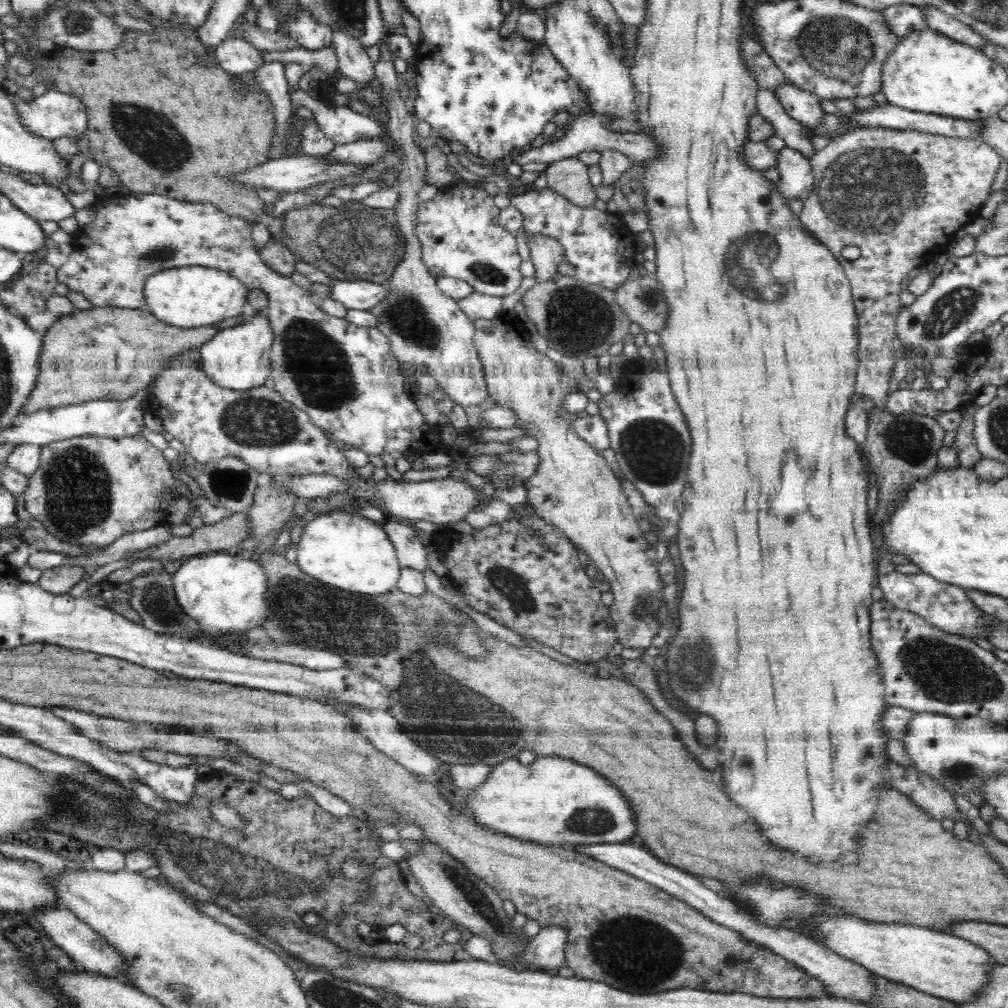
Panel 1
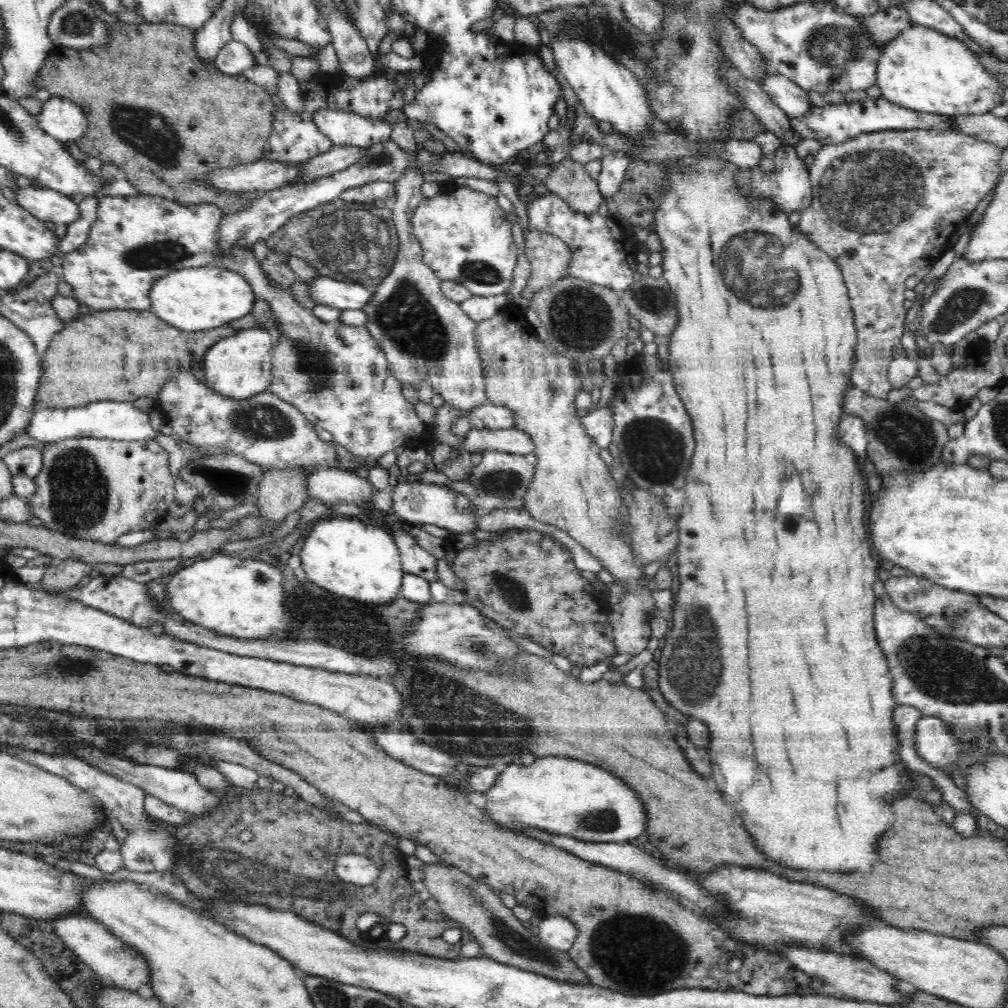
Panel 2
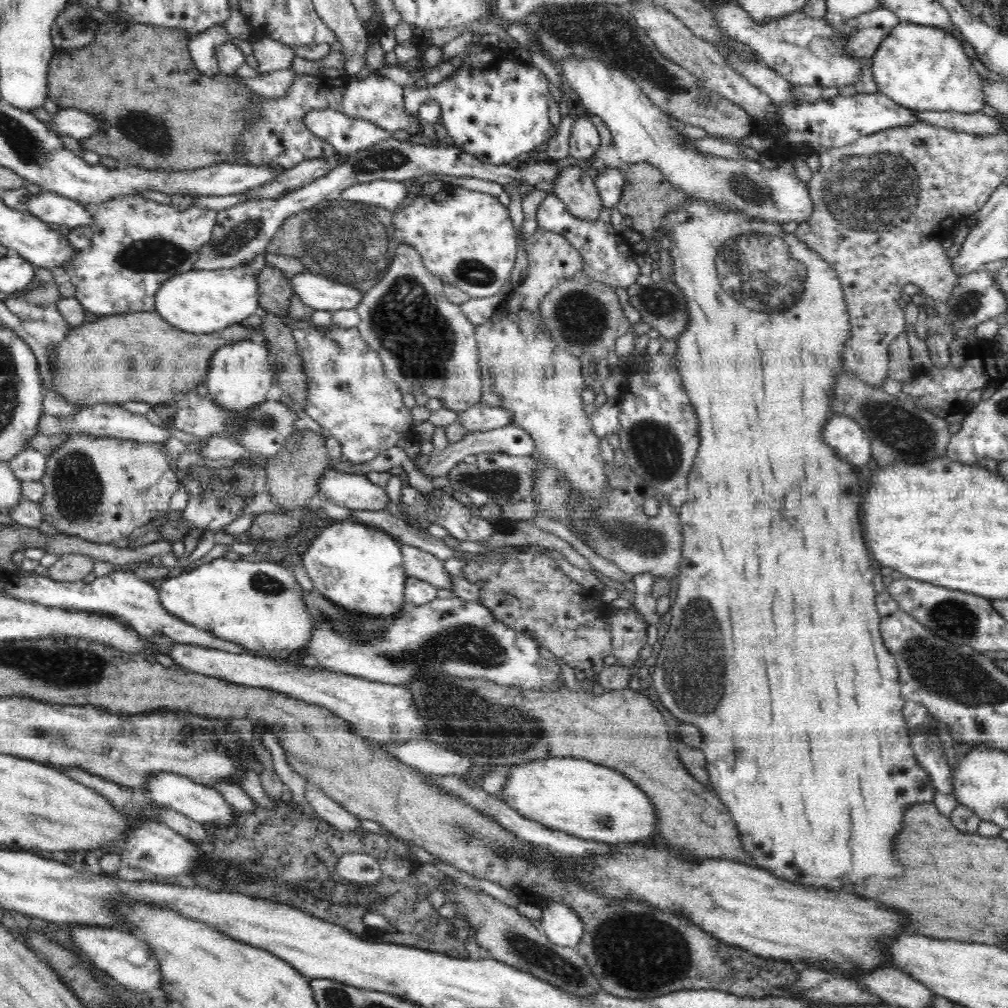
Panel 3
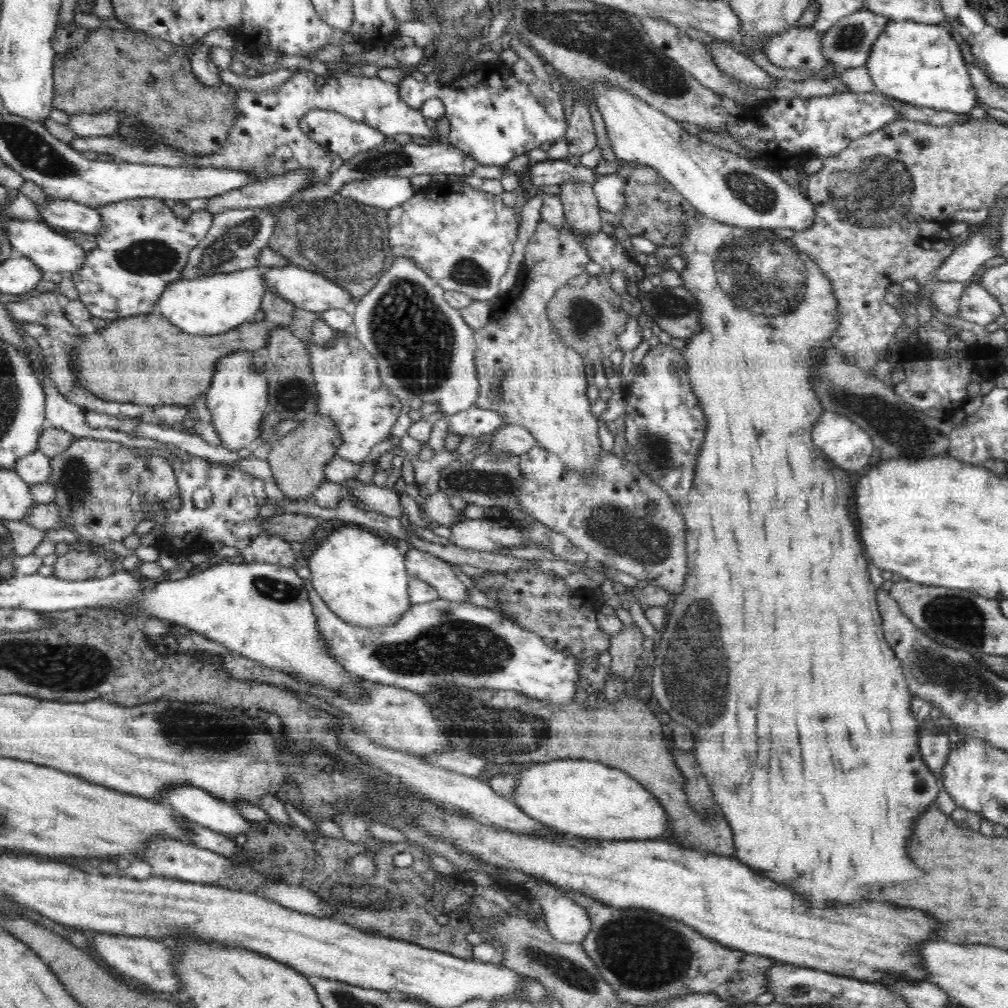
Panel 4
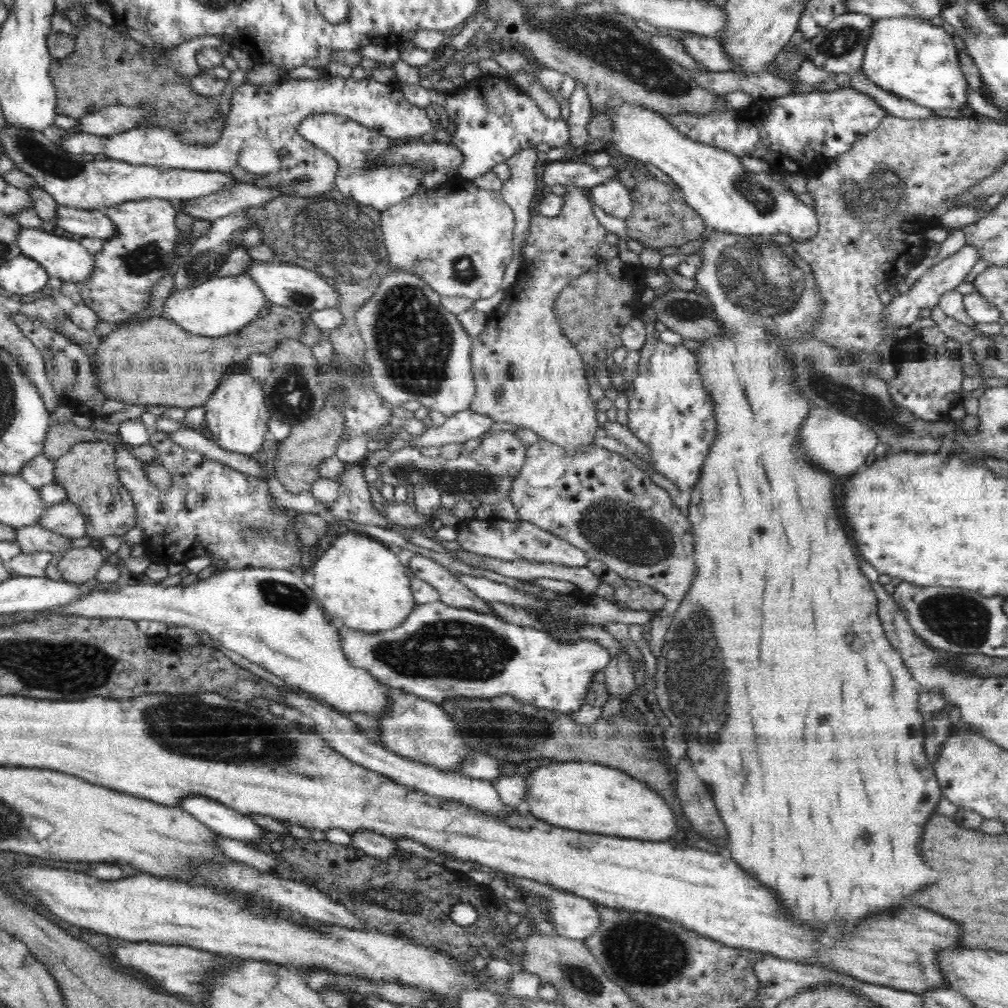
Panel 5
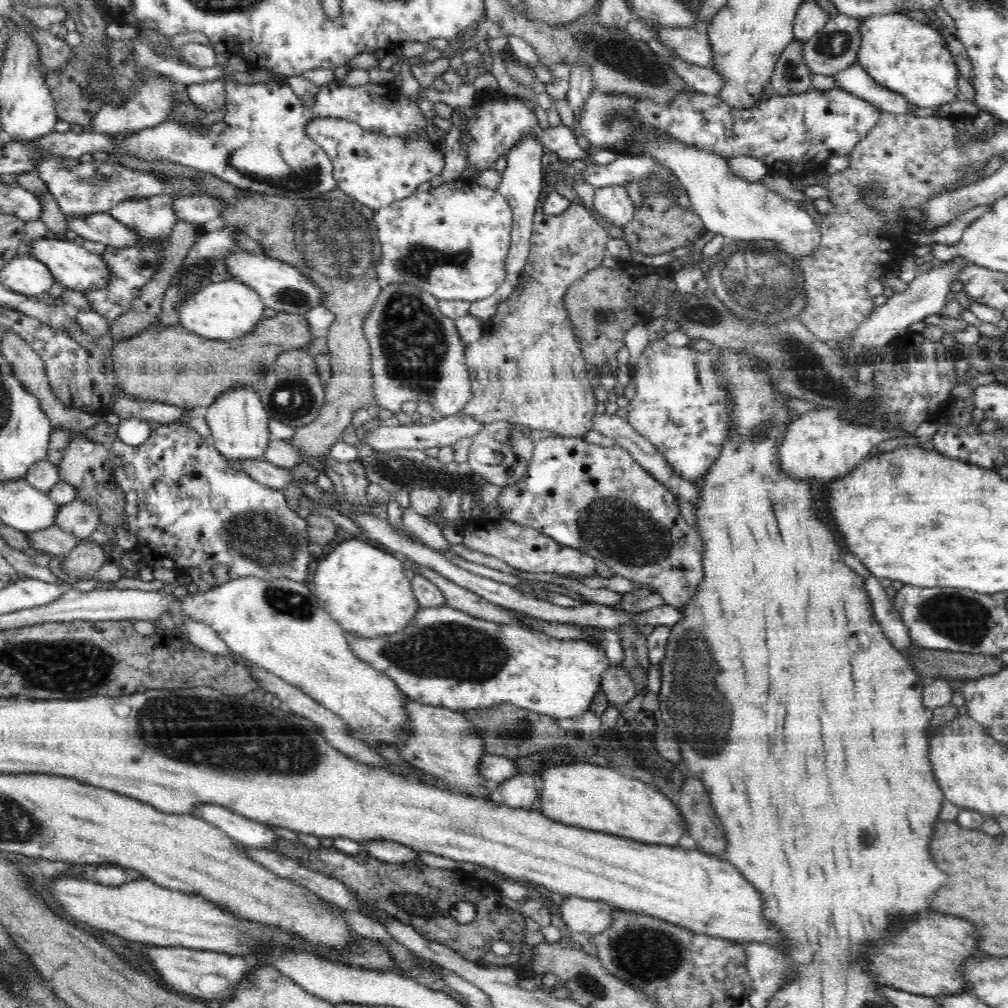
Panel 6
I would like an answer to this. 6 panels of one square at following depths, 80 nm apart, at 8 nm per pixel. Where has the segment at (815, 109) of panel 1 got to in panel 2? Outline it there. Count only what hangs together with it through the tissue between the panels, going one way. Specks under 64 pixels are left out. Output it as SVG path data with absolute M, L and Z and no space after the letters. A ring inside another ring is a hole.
M767 71L758 83L787 115L805 115L813 107L812 101L808 99L808 91L785 76Z

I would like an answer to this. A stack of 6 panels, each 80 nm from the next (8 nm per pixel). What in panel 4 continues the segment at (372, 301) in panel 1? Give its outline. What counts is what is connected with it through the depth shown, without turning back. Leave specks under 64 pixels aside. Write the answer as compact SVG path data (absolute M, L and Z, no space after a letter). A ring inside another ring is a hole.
M292 264L284 268L262 267L259 276L262 276L265 288L274 292L276 297L308 313L320 314L329 309L350 309L354 305L346 289L342 289L334 281L329 281L326 275L310 272L298 265Z

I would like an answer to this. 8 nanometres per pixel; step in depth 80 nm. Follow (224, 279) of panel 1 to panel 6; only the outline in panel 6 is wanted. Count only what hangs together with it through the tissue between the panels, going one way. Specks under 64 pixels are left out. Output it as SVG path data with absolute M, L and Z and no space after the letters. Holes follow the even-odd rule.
M229 278L200 289L179 309L177 318L180 319L180 326L200 336L212 341L232 341L254 332L264 320L264 309L264 302L254 289L242 284L242 281Z

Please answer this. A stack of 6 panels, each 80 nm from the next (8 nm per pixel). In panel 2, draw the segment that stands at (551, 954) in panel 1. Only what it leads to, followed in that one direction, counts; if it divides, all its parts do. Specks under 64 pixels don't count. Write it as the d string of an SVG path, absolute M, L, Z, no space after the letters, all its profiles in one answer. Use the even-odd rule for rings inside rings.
M562 914L542 918L538 929L542 945L548 946L554 951L568 951L576 938L576 933L576 925L570 919L564 919Z

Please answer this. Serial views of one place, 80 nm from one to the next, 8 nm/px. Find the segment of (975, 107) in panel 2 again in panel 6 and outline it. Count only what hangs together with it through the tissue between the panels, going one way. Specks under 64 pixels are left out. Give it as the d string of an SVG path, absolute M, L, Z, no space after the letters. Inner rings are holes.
M889 12L859 18L858 64L880 86L902 94L920 108L936 108L963 97L958 89L958 67L936 27Z

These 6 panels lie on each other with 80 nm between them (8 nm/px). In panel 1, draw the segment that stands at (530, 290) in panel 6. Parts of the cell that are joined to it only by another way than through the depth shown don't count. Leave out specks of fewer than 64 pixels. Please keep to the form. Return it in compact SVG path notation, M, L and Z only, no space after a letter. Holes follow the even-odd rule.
M576 157L551 163L545 175L547 187L575 206L592 208L598 200L596 188L590 183L589 168ZM531 235L527 242L531 262L535 266L536 282L546 282L556 276L557 266L565 256L565 249L556 239L542 235ZM483 318L473 319L473 323L475 326L473 341L476 345L479 359L483 364L485 383L490 398L493 398L497 405L508 407L509 409L512 409L516 415L520 416L520 420L524 422L524 428L526 428L530 436L536 438L539 443L537 450L538 456L540 457L538 470L536 470L536 474L534 474L534 476L531 476L525 482L528 503L530 503L531 508L534 509L534 513L538 514L538 517L544 521L550 521L550 524L552 525L556 525L556 527L558 527L574 544L579 546L579 548L593 560L597 570L604 574L604 578L606 578L606 582L609 582L612 594L614 595L613 603L609 606L609 613L611 620L614 621L614 629L616 629L616 633L618 633L618 643L622 644L624 648L642 649L644 651L651 646L656 634L663 628L662 624L664 624L664 622L658 620L658 616L660 616L658 612L662 610L662 604L664 604L664 600L662 600L664 591L662 590L664 590L665 586L658 574L658 565L654 564L654 558L646 557L648 550L646 550L646 546L642 546L642 530L639 529L638 519L632 515L632 507L628 503L628 499L626 499L626 494L620 485L620 480L614 473L612 473L611 465L606 462L606 459L604 459L598 449L594 449L594 447L586 443L584 439L580 438L580 436L571 429L570 424L568 424L566 420L560 420L560 416L562 416L562 414L560 414L560 408L558 408L558 406L562 404L563 398L567 394L576 391L576 384L574 384L574 380L572 380L572 377L568 378L568 376L564 376L564 374L560 372L560 366L558 366L555 361L552 362L549 357L546 357L546 354L538 352L534 344L532 344L532 341L514 340L514 338L512 338L512 340L506 340L506 334L508 334L508 323L504 324L504 322L494 322L494 324L492 324L492 320Z

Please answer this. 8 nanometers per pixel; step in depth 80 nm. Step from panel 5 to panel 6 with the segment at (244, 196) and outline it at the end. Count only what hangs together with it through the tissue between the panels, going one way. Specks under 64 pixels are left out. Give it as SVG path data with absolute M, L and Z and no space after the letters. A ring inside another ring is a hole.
M174 197L174 213L176 220L185 220L196 226L203 226L206 222L220 216L222 205L212 197Z

